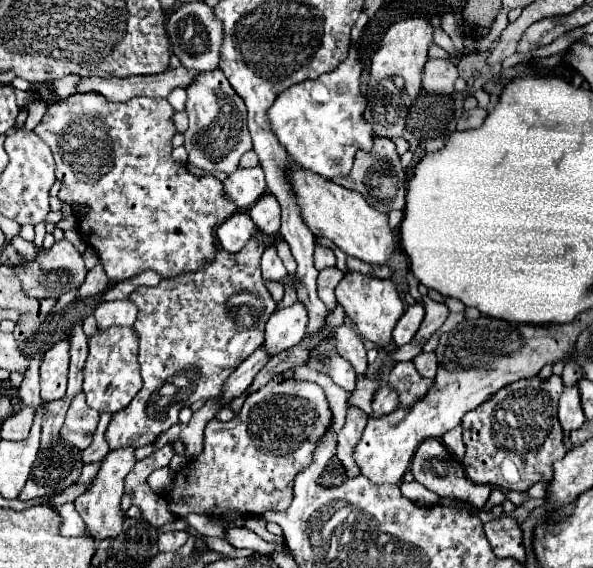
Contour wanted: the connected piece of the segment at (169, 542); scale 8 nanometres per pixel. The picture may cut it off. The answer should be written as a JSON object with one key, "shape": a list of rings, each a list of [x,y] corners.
{"shape":[[[168,531],[160,535],[160,551],[178,551],[188,539],[188,531]]]}

